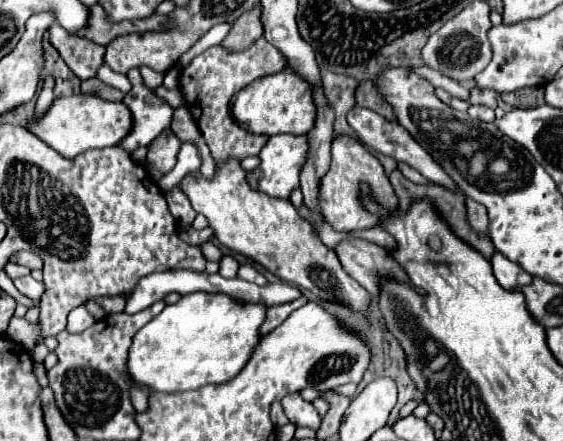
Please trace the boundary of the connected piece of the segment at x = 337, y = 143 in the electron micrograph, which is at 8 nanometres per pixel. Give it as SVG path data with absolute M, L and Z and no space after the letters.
M338 137L332 143L332 165L326 177L320 183L320 207L324 219L332 225L334 231L354 231L354 229L370 229L382 223L382 217L378 213L370 213L364 207L364 201L360 197L360 183L366 183L370 187L370 197L384 209L394 211L398 207L398 197L384 175L384 167L380 161L358 141L352 137Z

